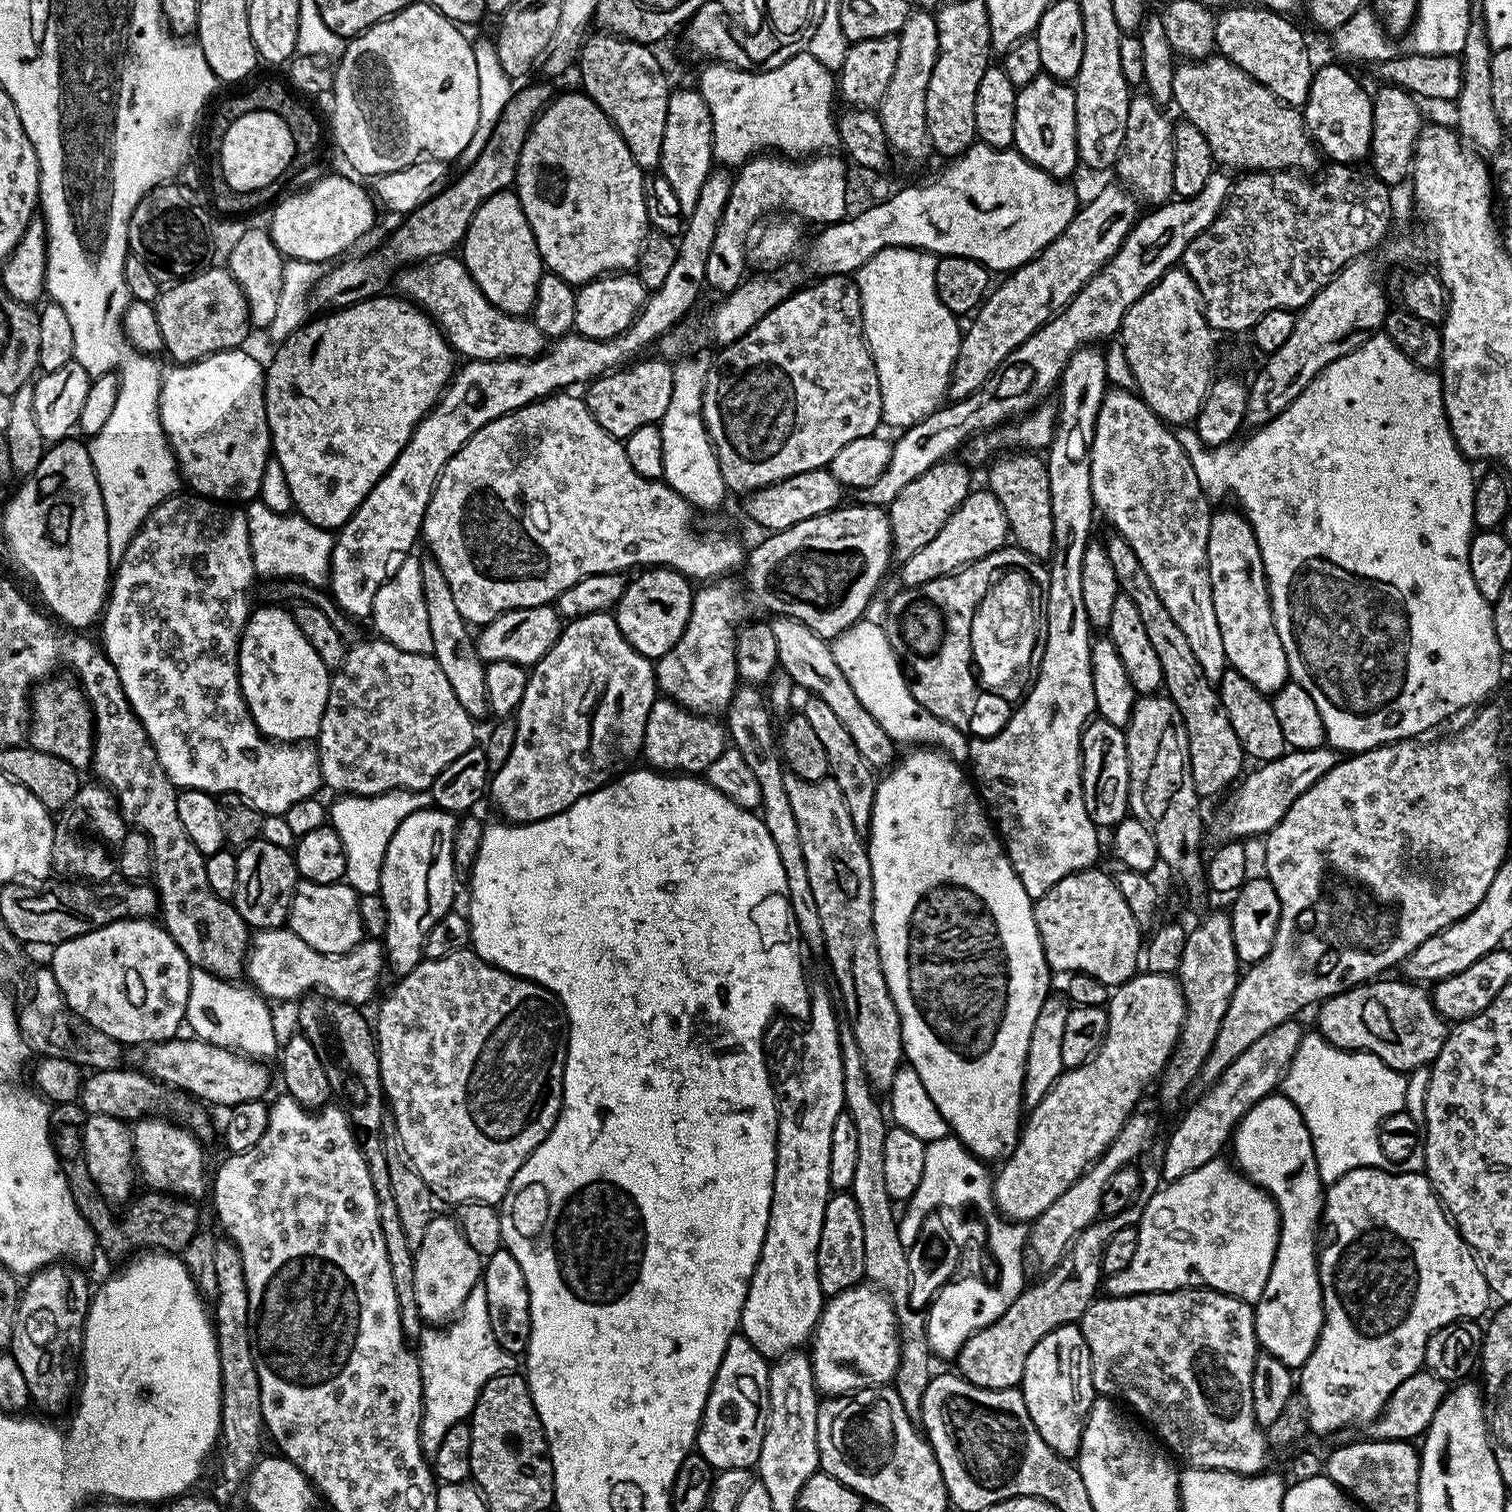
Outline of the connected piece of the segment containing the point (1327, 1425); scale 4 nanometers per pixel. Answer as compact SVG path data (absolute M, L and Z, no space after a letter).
M1387 1167L1355 1168L1342 1174L1342 1178L1338 1178L1333 1184L1327 1185L1324 1194L1322 1227L1318 1233L1318 1263L1324 1299L1324 1325L1310 1358L1306 1358L1306 1362L1298 1370L1298 1392L1304 1397L1308 1407L1308 1427L1320 1436L1340 1432L1343 1428L1350 1427L1351 1424L1364 1426L1375 1420L1386 1406L1388 1399L1394 1394L1394 1390L1398 1390L1398 1386L1402 1386L1402 1382L1406 1382L1410 1374L1421 1371L1426 1342L1430 1342L1430 1338L1437 1330L1447 1324L1453 1324L1456 1320L1480 1318L1484 1311L1485 1313L1489 1311L1488 1283L1472 1254L1472 1249L1460 1237L1455 1224L1452 1223L1444 1205L1441 1204L1439 1196L1432 1189L1427 1175L1419 1172L1389 1170Z

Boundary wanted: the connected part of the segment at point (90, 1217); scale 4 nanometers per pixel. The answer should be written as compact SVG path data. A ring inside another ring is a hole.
M79 1103L58 1104L48 1113L48 1132L52 1136L52 1146L60 1160L74 1206L86 1218L86 1222L96 1234L96 1243L108 1256L120 1256L123 1252L135 1253L137 1250L182 1250L194 1238L196 1231L202 1227L200 1212L193 1201L167 1192L145 1191L141 1200L133 1199L121 1212L115 1212L113 1205L104 1199L100 1188L88 1175L84 1161L84 1121L86 1113ZM132 1204L132 1205L131 1205ZM148 1244L148 1245L147 1245ZM135 1248L140 1248L136 1249Z

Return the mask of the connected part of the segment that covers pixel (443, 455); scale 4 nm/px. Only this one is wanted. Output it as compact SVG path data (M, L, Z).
M714 170L706 178L706 182L702 182L698 202L694 202L694 210L687 217L686 227L676 240L676 261L671 270L666 273L666 282L662 282L660 288L647 293L636 319L632 321L630 327L622 330L622 334L612 336L608 340L595 340L589 336L569 334L559 337L553 343L556 344L553 348L551 345L542 355L536 356L533 360L469 360L463 365L465 368L461 372L459 369L453 375L448 387L441 394L439 402L425 414L423 420L418 422L418 426L412 431L412 437L406 442L396 461L388 467L388 473L376 483L370 490L370 494L366 494L358 510L346 521L343 528L335 533L332 545L332 569L328 575L327 587L330 589L332 599L341 610L353 618L371 617L374 598L384 581L388 579L394 561L411 553L412 543L421 539L424 515L446 462L450 462L450 458L454 458L454 454L458 454L458 450L462 450L464 443L474 434L478 434L482 426L511 412L517 412L519 408L533 404L535 400L543 400L557 390L571 389L568 388L571 384L584 386L600 376L607 376L609 372L617 371L628 361L639 357L643 353L640 352L643 348L648 348L651 344L653 347L667 332L671 332L683 321L680 319L699 302L700 291L705 291L706 258L710 258L710 246L714 246L714 234L718 234L718 222L722 222L722 210L730 198L732 181L731 175L727 176L720 170Z

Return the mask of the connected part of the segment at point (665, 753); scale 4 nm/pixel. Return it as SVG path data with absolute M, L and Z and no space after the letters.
M658 698L646 718L646 734L642 760L649 769L665 774L704 774L710 765L730 747L725 725L715 715L702 716L675 704L673 700Z

